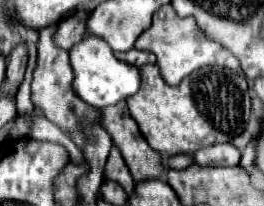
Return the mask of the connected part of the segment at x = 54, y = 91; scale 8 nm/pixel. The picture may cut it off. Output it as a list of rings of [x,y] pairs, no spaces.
[[[57,26],[51,28],[43,28],[39,32],[39,44],[37,44],[37,68],[33,72],[33,84],[31,84],[31,100],[37,108],[41,108],[43,116],[51,122],[55,122],[63,132],[69,134],[69,138],[83,148],[87,136],[83,134],[85,124],[99,124],[99,110],[91,108],[89,104],[85,104],[79,96],[75,96],[71,82],[73,82],[73,72],[71,72],[71,64],[69,64],[69,52],[61,50],[55,46],[53,42],[53,34],[55,34]]]

